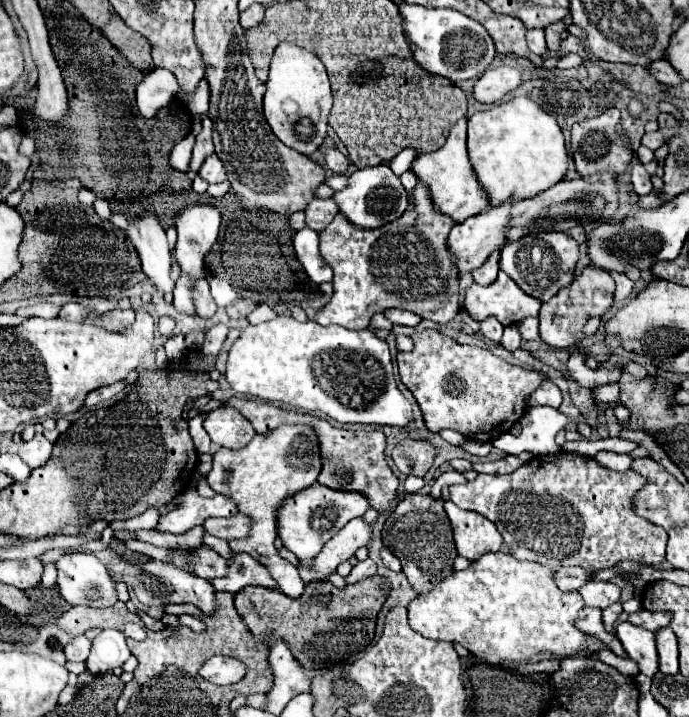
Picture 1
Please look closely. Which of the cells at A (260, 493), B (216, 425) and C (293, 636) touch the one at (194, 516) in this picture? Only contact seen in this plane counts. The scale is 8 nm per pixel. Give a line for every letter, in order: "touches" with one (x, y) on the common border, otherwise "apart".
A: touches (230, 498)
B: apart
C: apart

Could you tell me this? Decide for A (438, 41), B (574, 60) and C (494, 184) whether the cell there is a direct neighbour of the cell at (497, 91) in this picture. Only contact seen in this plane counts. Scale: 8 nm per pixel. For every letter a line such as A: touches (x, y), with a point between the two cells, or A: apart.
A: touches (482, 73)
B: apart
C: touches (500, 100)

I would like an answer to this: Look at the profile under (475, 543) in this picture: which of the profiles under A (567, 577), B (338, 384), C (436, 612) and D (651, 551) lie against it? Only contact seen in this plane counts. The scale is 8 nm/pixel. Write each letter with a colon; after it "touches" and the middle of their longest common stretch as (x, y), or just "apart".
A: apart
B: apart
C: touches (485, 554)
D: touches (483, 515)

